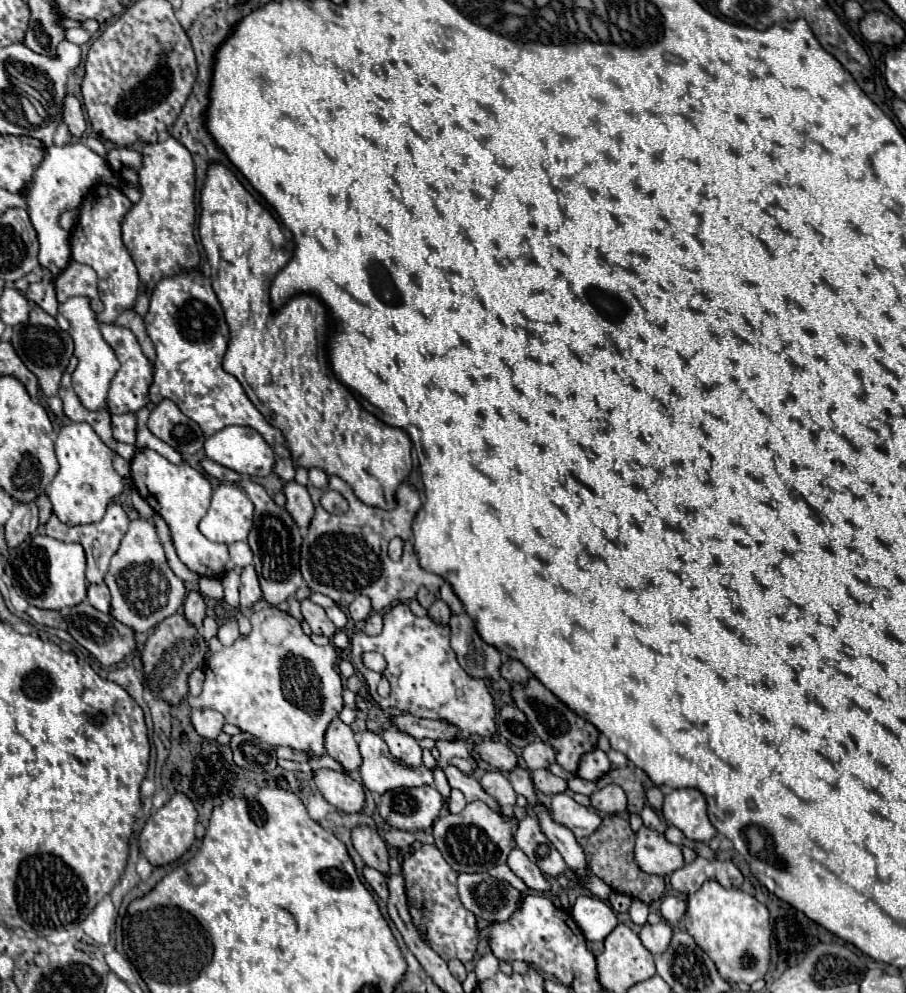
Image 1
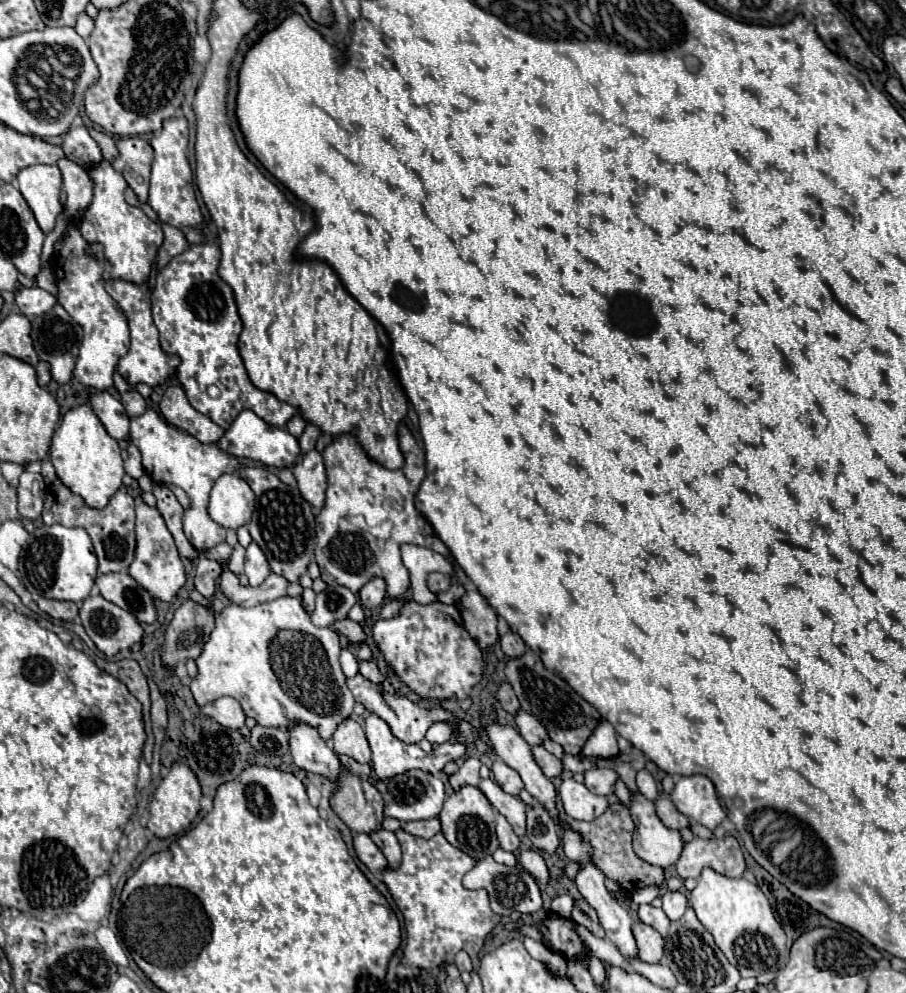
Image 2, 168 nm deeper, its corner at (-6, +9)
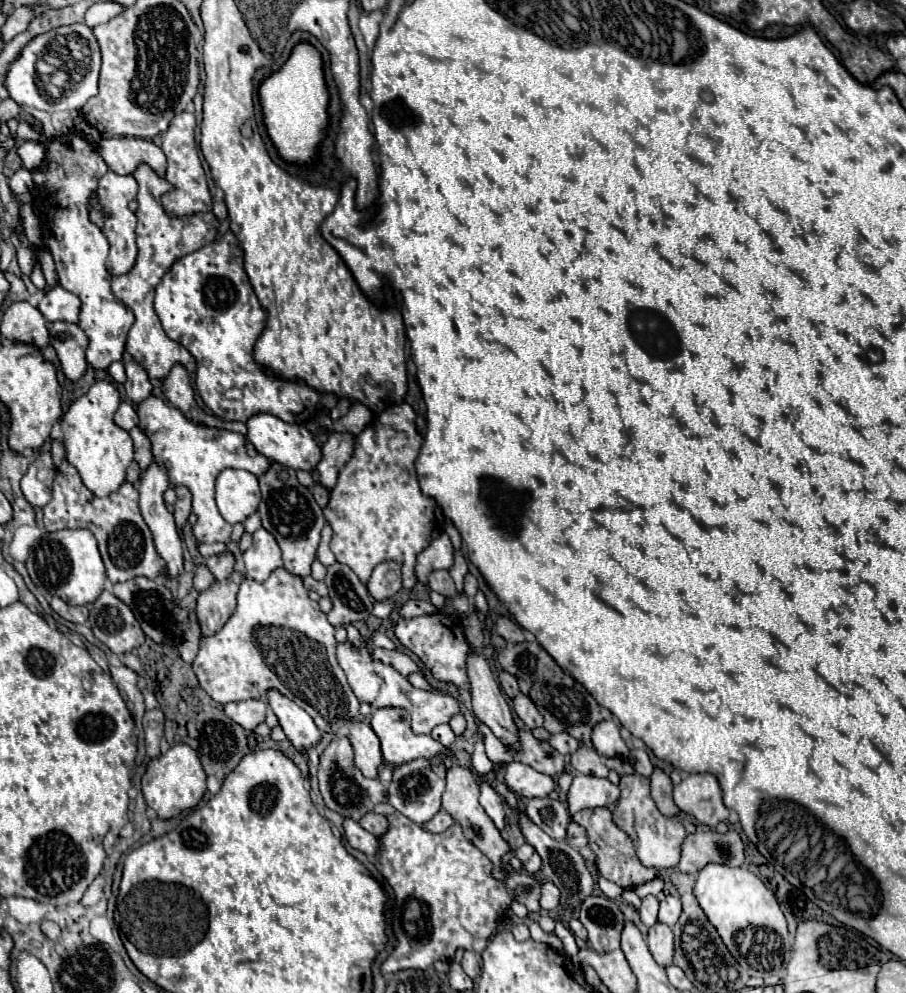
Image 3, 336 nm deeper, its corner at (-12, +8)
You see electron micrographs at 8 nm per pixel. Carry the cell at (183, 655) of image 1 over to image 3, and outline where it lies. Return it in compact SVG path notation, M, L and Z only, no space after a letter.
M233 573L229 579L213 583L197 599L197 621L201 627L201 637L215 635L235 609L235 595L243 581L241 573Z

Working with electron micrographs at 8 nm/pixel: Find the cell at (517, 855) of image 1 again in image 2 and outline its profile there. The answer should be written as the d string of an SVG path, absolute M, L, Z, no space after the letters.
M497 814L495 816L495 824L497 824L497 838L499 838L499 846L501 848L505 848L505 850L509 850L509 852L515 852L517 848L519 848L519 838L515 836L515 832L513 832L513 828L509 828L509 822L505 820L505 816L501 816L501 814Z

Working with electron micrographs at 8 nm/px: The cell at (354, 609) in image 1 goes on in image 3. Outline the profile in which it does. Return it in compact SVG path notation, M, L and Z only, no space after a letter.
M393 561L379 563L373 569L373 575L367 583L367 589L375 601L393 599L395 593L401 589L401 569Z

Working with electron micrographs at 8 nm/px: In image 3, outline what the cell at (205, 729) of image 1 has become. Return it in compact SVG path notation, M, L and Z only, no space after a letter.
M253 699L225 705L227 717L231 717L243 729L255 729L259 723L263 723L265 711L267 711L267 703L265 701L253 701Z

